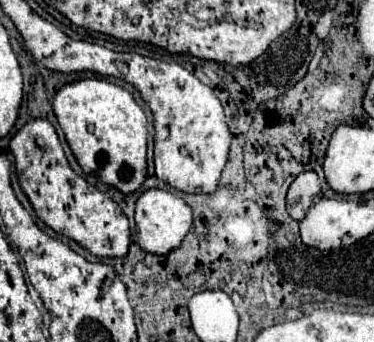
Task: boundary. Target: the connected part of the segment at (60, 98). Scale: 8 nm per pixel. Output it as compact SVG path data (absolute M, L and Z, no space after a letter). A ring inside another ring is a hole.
M100 78L78 80L58 90L52 108L84 172L98 174L104 184L124 194L136 192L142 186L146 180L148 120L126 88Z

